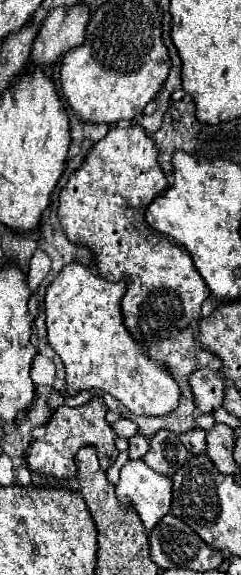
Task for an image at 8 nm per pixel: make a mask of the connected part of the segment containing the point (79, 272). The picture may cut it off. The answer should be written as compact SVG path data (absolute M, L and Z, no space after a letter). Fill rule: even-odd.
M68 263L64 271L48 285L46 291L46 327L48 327L48 343L50 347L60 355L64 367L66 367L66 393L76 395L84 389L102 389L110 393L114 399L118 399L130 413L134 415L168 415L176 409L176 403L180 399L180 389L176 387L176 381L160 363L148 359L142 351L142 347L128 335L120 311L120 301L124 297L126 283L110 283L100 275L94 275L88 267L80 263Z

